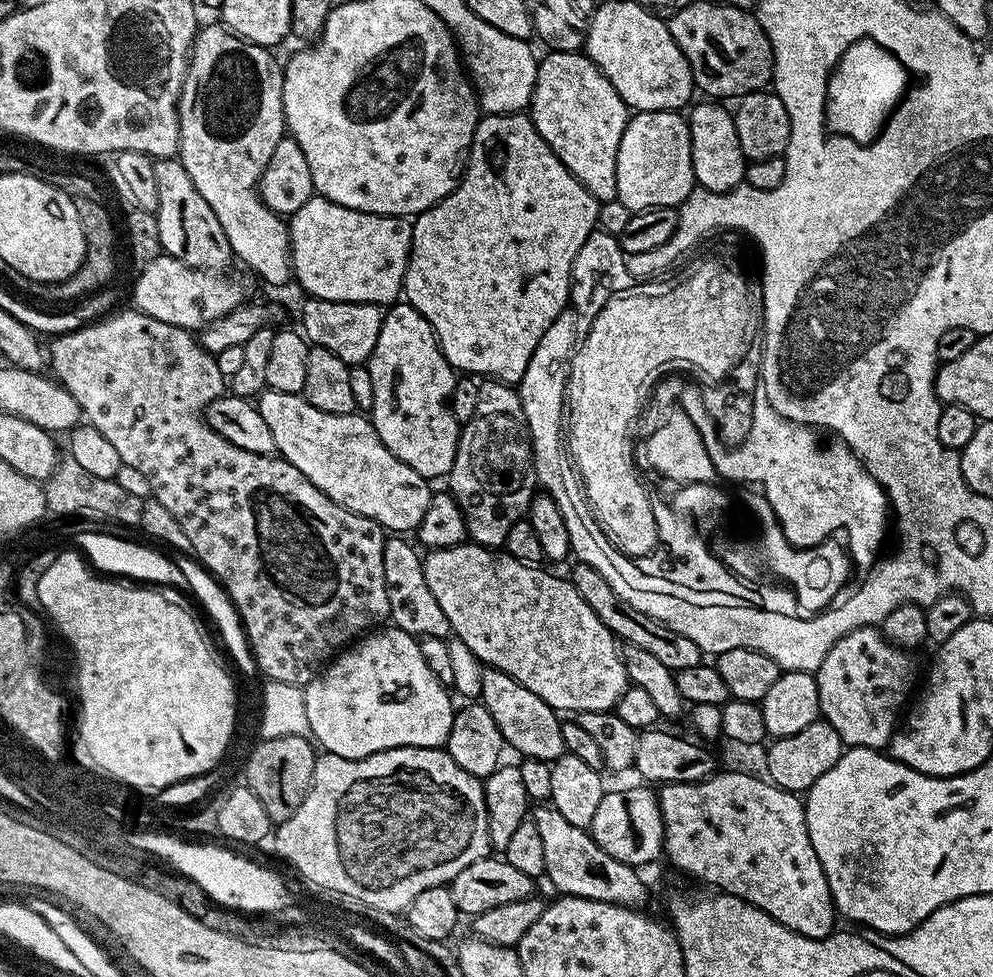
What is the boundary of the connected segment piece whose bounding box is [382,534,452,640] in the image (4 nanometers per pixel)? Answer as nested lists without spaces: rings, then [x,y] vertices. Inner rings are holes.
[[[392,534],[384,541],[382,567],[386,570],[386,598],[390,598],[388,615],[391,623],[406,634],[417,638],[429,636],[439,640],[445,639],[452,632],[452,627],[446,614],[442,614],[442,606],[438,606],[430,586],[426,586],[421,553],[416,553],[417,545],[409,540],[403,535]]]

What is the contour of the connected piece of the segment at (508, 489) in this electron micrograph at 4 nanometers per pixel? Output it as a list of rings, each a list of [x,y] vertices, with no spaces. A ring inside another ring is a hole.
[[[485,379],[478,390],[474,418],[459,429],[456,457],[446,477],[447,491],[462,510],[471,543],[496,550],[506,542],[510,526],[525,519],[529,504],[524,500],[524,483],[533,472],[532,435],[519,391],[511,384]]]

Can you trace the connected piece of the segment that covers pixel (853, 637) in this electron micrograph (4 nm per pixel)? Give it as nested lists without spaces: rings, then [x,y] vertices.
[[[876,626],[856,628],[834,642],[830,654],[822,658],[822,666],[816,669],[814,675],[820,715],[834,726],[834,730],[838,730],[844,745],[881,750],[891,745],[902,713],[909,707],[908,695],[918,688],[916,660],[912,656],[915,655],[911,651],[892,644]]]

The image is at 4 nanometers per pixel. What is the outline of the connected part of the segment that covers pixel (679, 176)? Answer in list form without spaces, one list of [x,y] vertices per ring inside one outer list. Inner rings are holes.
[[[679,111],[636,112],[629,115],[622,142],[618,142],[616,199],[630,212],[676,208],[697,187],[687,119]]]

